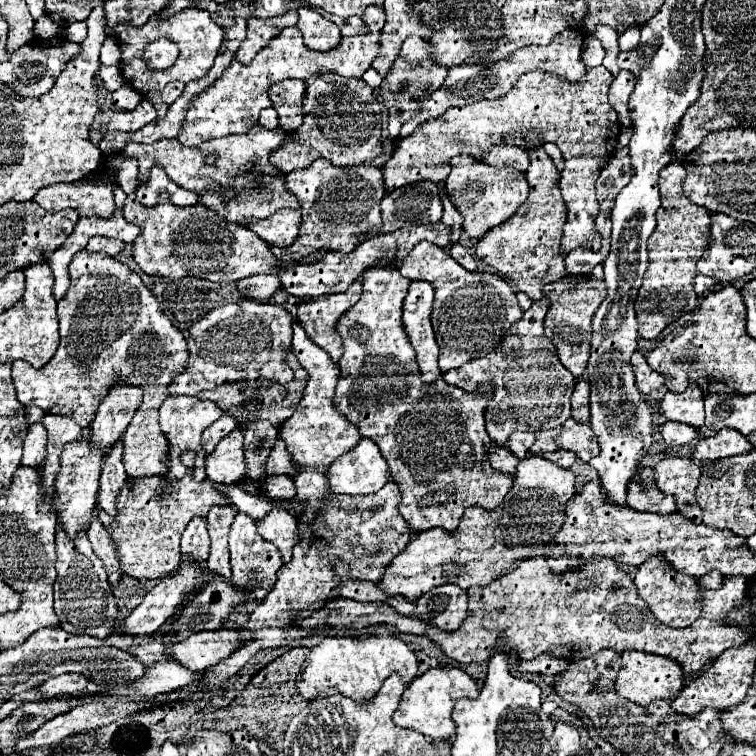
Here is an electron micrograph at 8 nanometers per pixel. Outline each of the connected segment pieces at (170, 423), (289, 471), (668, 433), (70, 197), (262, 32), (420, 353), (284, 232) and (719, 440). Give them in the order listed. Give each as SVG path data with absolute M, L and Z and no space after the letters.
M168 396L162 406L160 406L160 430L168 440L168 472L162 476L166 478L166 482L160 484L158 488L158 496L166 494L168 484L178 482L184 474L186 474L186 466L180 462L180 454L186 450L196 450L198 452L198 460L196 460L196 468L194 468L194 478L196 480L204 480L206 472L204 472L204 460L206 460L206 450L202 448L202 432L222 416L224 412L218 410L218 406L210 404L208 400L198 400L194 396Z
M280 436L266 462L266 471L268 475L294 476L294 460L290 460L290 454L286 452L286 444Z
M666 422L662 426L662 436L668 446L682 446L682 444L690 444L692 440L696 440L698 430L680 422Z
M104 158L102 166L96 172L92 172L86 178L82 178L78 182L72 182L72 184L46 186L34 196L34 202L38 202L48 212L60 212L60 210L66 210L66 208L74 208L74 210L78 210L80 216L110 218L112 212L114 212L114 186L116 186L116 178L112 176L112 172L108 168L108 160Z
M290 10L282 16L276 16L276 18L250 18L248 20L248 34L246 38L242 40L238 52L236 52L236 58L240 64L250 64L250 60L254 60L254 56L266 48L268 40L276 38L284 28L288 26L296 26L298 22L298 12L296 10Z
M410 282L410 290L404 298L402 322L410 344L416 350L416 362L424 384L432 384L440 378L438 368L438 344L430 326L430 312L434 302L434 288L430 282Z
M278 210L268 220L246 220L246 228L256 232L266 244L270 244L270 238L280 240L280 246L286 246L290 242L284 242L288 238L296 238L300 232L300 212L294 210Z
M722 428L716 436L712 438L702 438L694 450L696 460L718 460L726 456L736 456L736 454L746 454L754 450L754 446L748 442L746 436L738 434L732 428Z

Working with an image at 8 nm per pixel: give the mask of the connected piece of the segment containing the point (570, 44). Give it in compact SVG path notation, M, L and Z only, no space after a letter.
M566 28L562 30L560 34L554 36L554 40L546 46L526 46L526 48L520 48L516 50L514 54L510 54L508 58L496 62L494 66L490 68L482 68L482 66L472 66L472 64L462 64L462 66L456 66L456 68L450 68L448 70L448 76L442 84L442 88L438 88L438 92L430 94L422 106L420 106L420 112L418 116L414 116L412 120L408 120L402 130L400 130L400 138L408 136L414 132L416 126L420 126L422 122L430 120L430 118L438 118L442 116L448 108L454 108L454 106L464 106L464 104L470 104L470 102L478 102L478 100L484 100L484 98L502 98L510 92L510 88L516 84L516 80L530 72L530 70L546 70L546 72L556 72L558 76L566 78L566 80L580 80L584 74L586 74L586 66L580 58L582 54L582 42L584 42L584 30L580 28Z

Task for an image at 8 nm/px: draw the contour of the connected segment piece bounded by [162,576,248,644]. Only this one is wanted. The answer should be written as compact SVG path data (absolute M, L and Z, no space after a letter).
M214 578L214 582L206 584L198 596L190 604L184 606L182 616L176 620L174 636L164 636L162 640L168 642L180 642L188 638L194 632L202 630L218 630L222 622L228 618L228 612L232 606L244 602L248 598L246 592L232 586L232 582L224 578Z

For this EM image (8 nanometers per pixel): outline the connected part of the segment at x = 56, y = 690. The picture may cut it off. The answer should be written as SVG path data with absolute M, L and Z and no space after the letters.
M64 674L64 676L48 678L48 680L42 682L42 686L38 686L36 690L42 692L42 696L46 696L46 698L76 696L76 694L82 692L88 684L90 684L90 680L86 680L86 678L82 680L82 676L78 676L78 674Z

